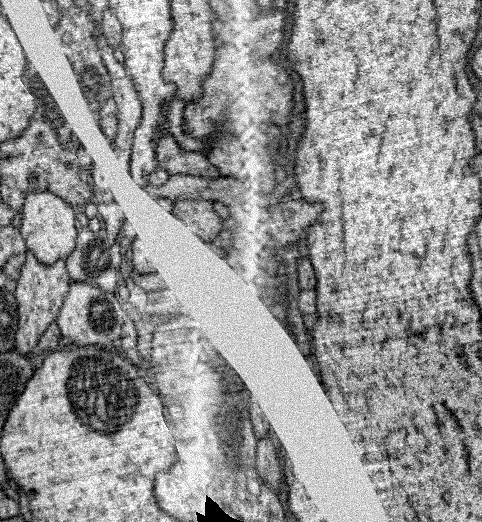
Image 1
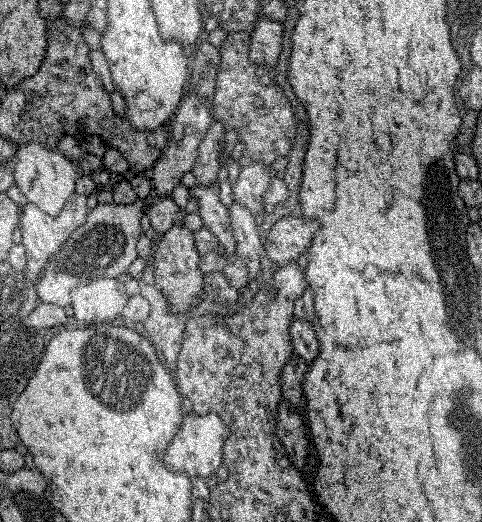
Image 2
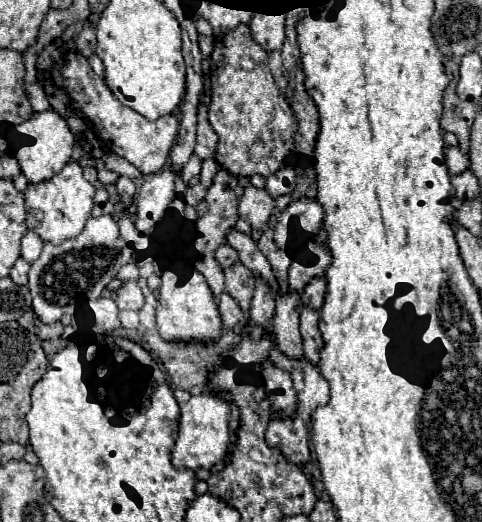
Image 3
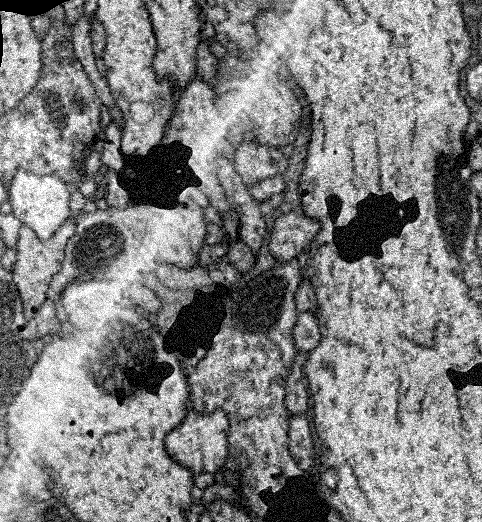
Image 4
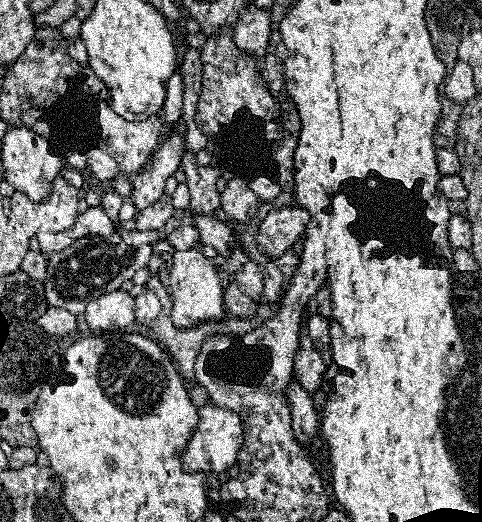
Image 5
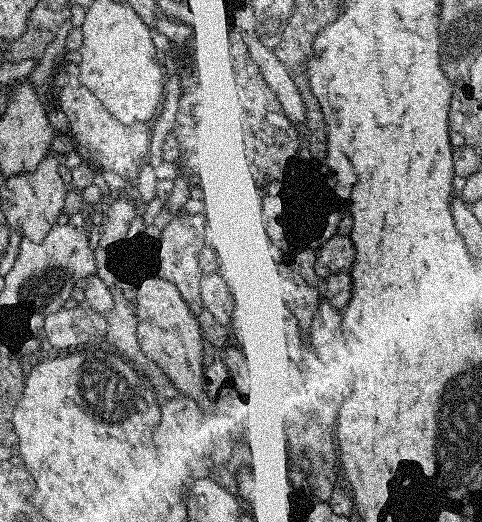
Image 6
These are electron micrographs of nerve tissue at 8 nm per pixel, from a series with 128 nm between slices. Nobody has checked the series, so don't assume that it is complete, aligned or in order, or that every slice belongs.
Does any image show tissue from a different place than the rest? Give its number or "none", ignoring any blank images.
none

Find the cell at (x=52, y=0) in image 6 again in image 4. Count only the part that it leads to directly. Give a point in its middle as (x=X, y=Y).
(x=41, y=23)

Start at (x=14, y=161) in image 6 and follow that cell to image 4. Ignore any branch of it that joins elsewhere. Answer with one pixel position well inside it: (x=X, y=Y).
(x=42, y=202)

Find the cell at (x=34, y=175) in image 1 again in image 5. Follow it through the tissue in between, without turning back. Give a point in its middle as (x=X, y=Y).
(x=45, y=78)

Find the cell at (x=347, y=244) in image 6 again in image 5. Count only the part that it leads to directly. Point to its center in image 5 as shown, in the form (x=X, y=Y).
(x=277, y=486)

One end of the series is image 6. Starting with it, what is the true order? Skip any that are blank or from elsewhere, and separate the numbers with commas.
6, 3, 5, 2, 4, 1

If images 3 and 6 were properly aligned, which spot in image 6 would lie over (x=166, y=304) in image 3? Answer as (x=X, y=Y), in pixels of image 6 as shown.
(x=142, y=310)

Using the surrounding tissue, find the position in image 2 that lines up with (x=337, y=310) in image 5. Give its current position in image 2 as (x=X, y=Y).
(x=324, y=309)

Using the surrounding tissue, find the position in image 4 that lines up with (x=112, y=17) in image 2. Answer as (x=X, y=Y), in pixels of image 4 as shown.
(x=106, y=28)

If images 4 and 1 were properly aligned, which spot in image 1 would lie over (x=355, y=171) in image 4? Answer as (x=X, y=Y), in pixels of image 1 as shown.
(x=356, y=150)

